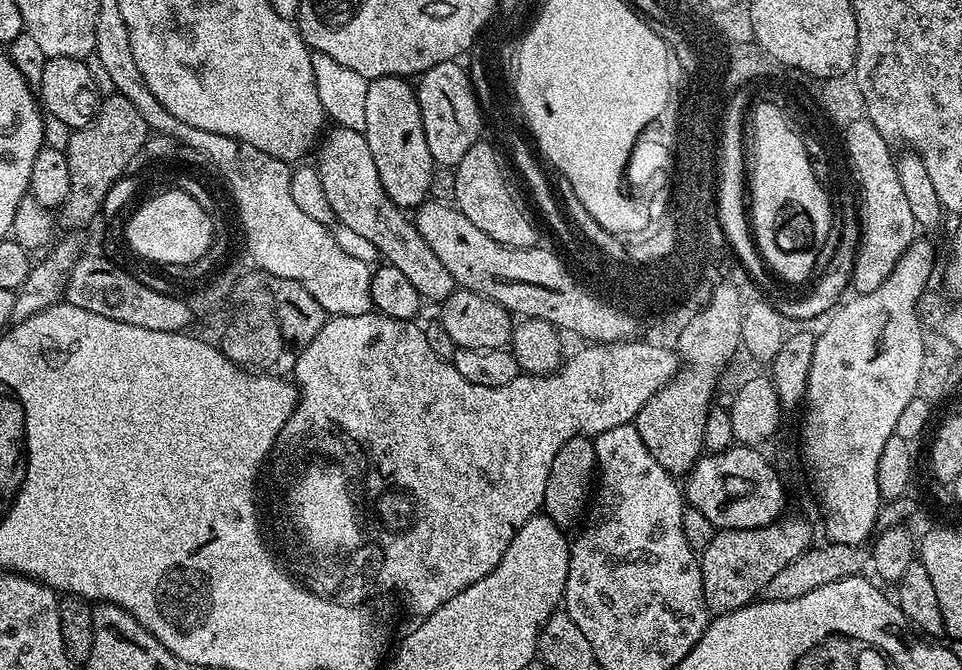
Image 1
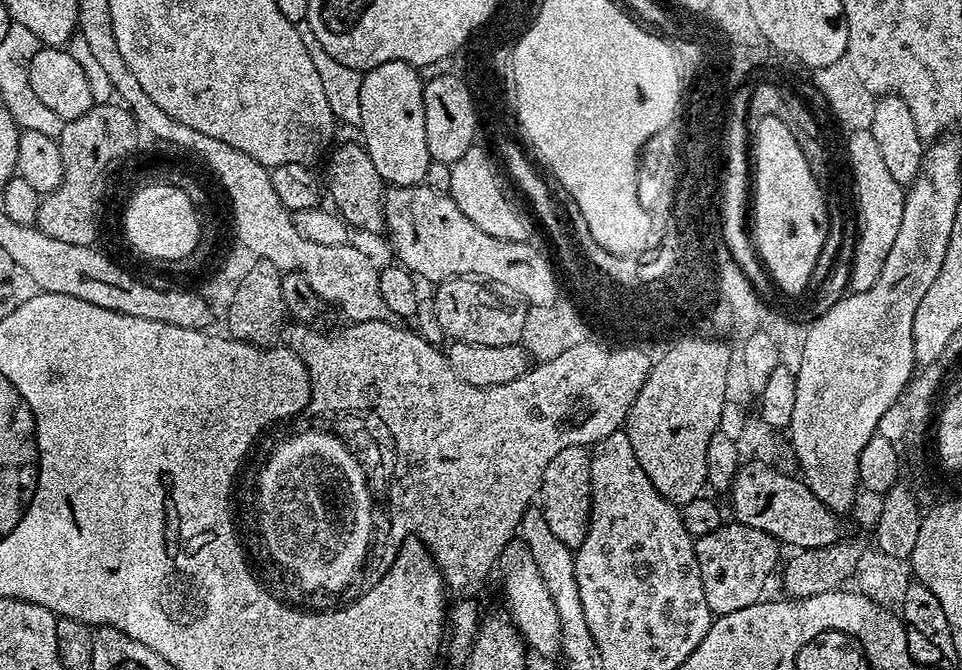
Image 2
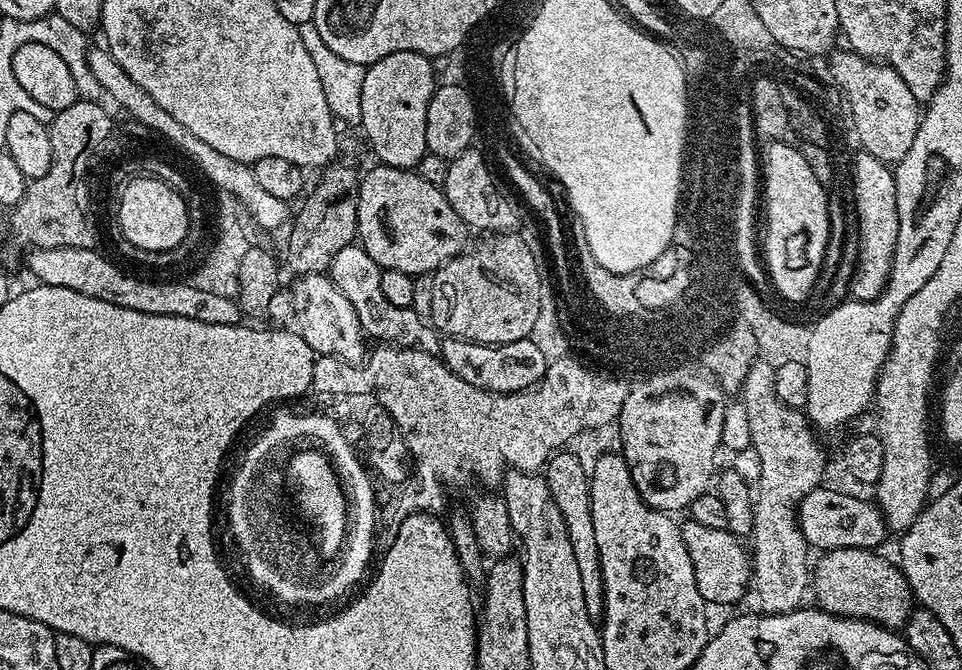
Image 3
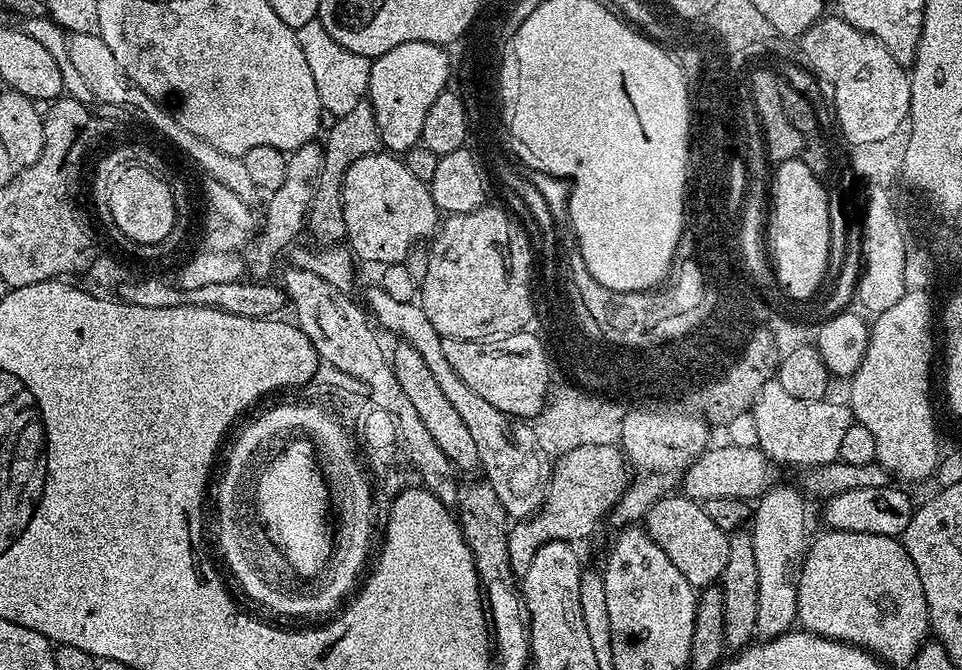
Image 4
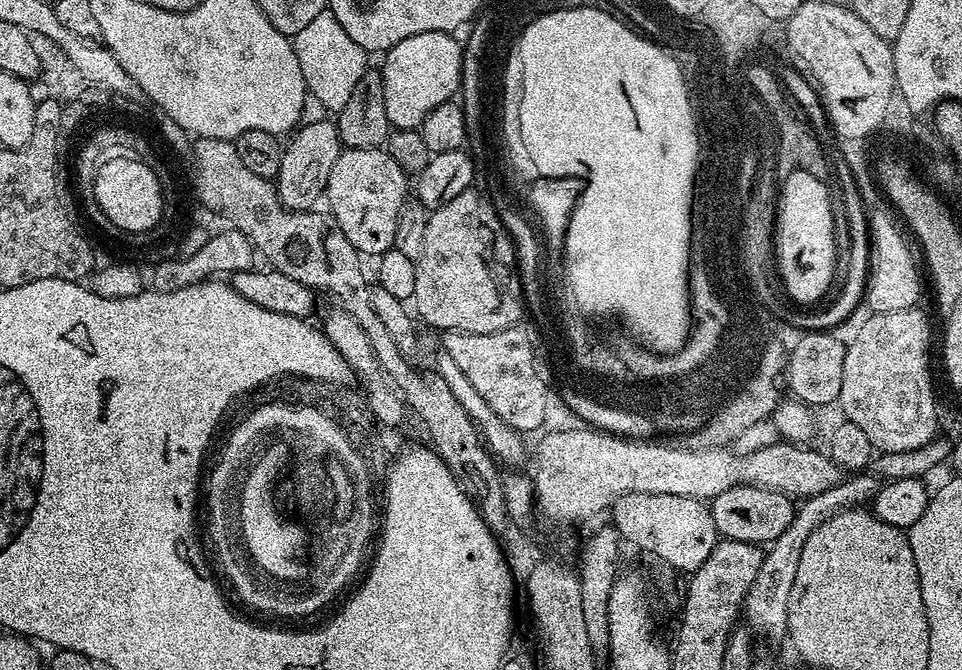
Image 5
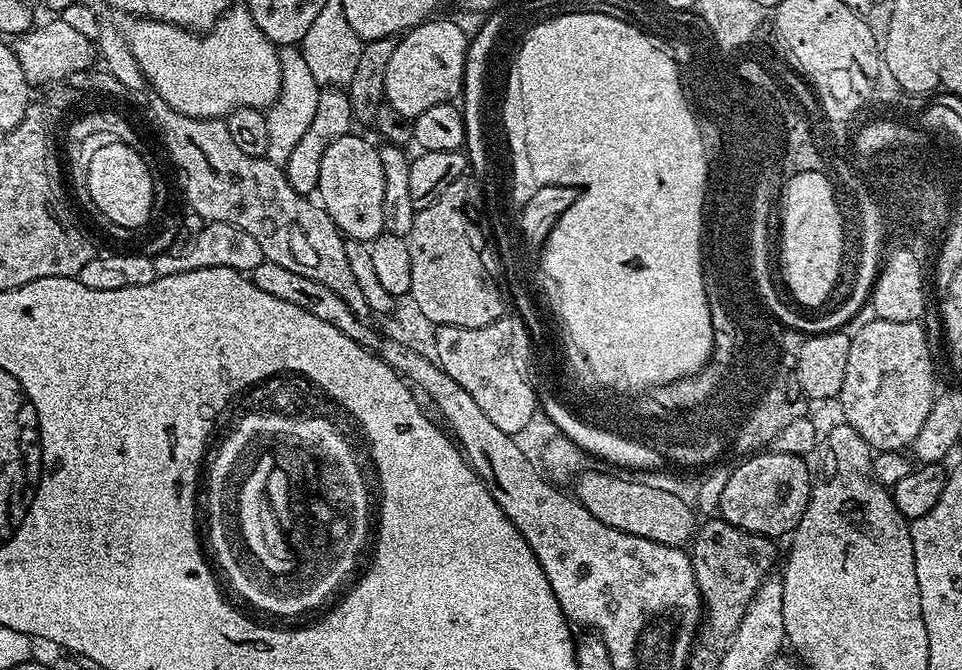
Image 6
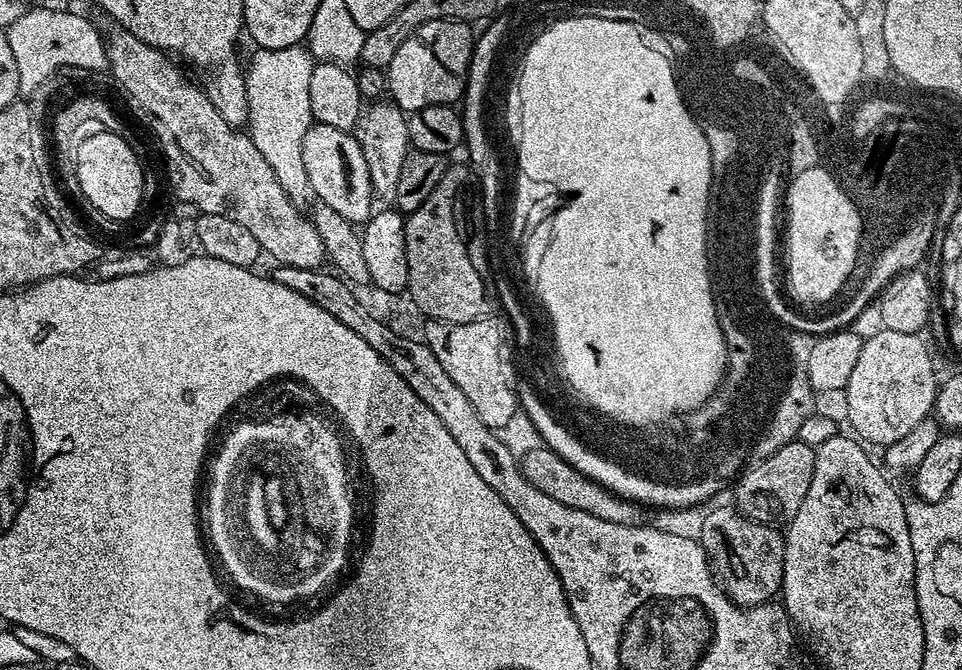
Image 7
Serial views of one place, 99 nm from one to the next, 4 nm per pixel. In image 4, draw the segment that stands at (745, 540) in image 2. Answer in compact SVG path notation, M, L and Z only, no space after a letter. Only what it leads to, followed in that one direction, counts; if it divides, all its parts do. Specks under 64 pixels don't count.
M683 494L664 496L648 508L642 517L642 527L654 543L662 546L666 558L682 570L682 578L686 578L692 588L703 590L721 579L726 570L729 533L714 526L701 501Z

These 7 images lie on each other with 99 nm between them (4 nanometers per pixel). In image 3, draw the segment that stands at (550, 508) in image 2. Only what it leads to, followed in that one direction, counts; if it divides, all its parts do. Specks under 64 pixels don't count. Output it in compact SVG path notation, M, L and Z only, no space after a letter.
M557 450L548 458L542 475L550 486L550 494L564 519L566 534L574 550L574 559L578 561L578 574L582 574L582 594L586 598L586 614L593 622L599 621L604 614L604 583L600 573L598 541L594 538L592 521L592 503L590 502L590 472L574 453L569 450Z

